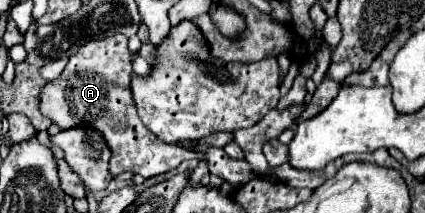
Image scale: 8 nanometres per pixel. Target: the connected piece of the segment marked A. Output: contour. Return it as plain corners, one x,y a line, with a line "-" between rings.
124,34
92,40
84,44
74,56
70,56
70,62
62,72
62,76
44,86
40,98
44,116
52,118
52,122
56,122
62,130
70,126
92,126
94,130
98,130
112,148
112,160
110,160
112,176
132,170
144,178
150,178
174,170
182,160
206,158
210,164
210,174
228,180
230,184
234,184
234,188
240,188
240,184
246,184
248,180
256,178
246,160
230,160
226,152
220,148
210,148
206,154
196,154
178,144
174,146
166,144
142,124
130,92
132,52
128,50
126,40
128,38

